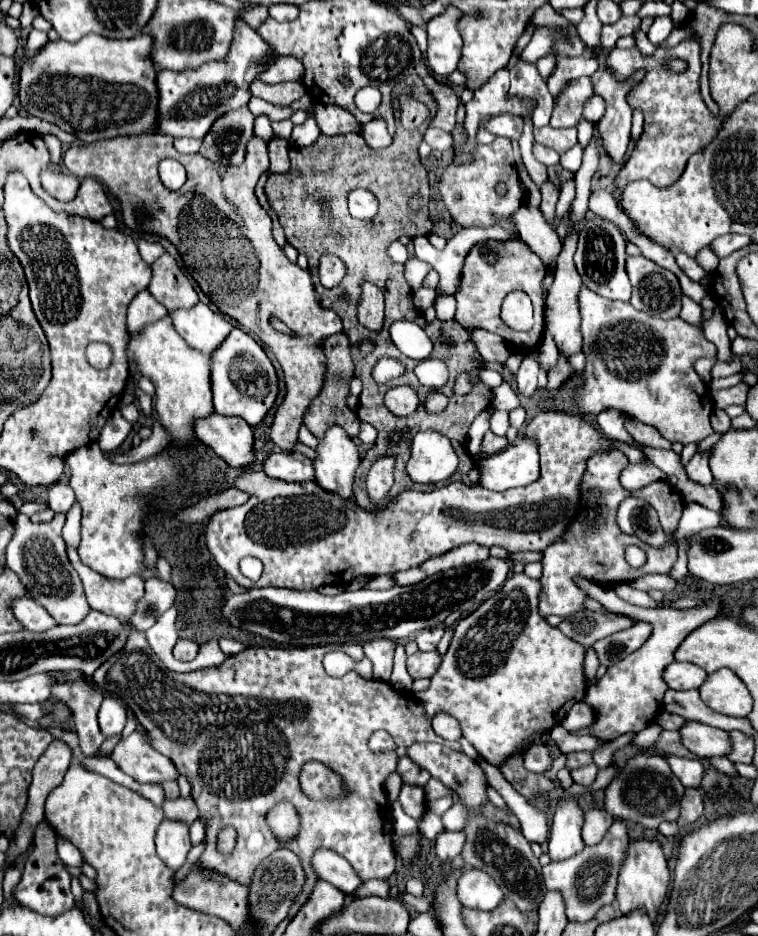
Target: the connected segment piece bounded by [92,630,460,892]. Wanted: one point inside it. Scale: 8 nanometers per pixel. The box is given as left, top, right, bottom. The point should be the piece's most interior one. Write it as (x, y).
(224, 727)

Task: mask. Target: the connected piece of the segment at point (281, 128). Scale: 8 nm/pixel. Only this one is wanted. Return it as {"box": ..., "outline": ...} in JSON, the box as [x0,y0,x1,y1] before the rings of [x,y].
{"box":[272,120,294,140],"outline":[[[284,120],[284,122],[274,122],[274,124],[272,124],[272,128],[274,128],[274,134],[276,134],[278,138],[290,140],[290,134],[292,134],[294,124],[292,124],[290,120]]]}

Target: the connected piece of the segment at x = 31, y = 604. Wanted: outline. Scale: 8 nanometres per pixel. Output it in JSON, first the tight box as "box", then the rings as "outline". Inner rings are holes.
{"box":[12,598,56,632],"outline":[[[18,598],[12,604],[12,610],[14,610],[16,618],[24,624],[24,628],[30,632],[46,632],[48,628],[56,626],[52,616],[30,598]]]}

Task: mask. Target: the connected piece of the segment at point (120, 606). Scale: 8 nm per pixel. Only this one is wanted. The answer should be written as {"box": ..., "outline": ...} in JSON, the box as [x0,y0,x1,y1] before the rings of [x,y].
{"box":[66,546,144,620],"outline":[[[66,546],[70,564],[78,572],[86,598],[92,610],[110,614],[110,616],[120,616],[122,620],[134,614],[136,602],[144,596],[144,580],[140,576],[132,576],[126,580],[108,580],[100,574],[94,574],[88,566],[84,566],[78,558],[78,552],[72,546]]]}

